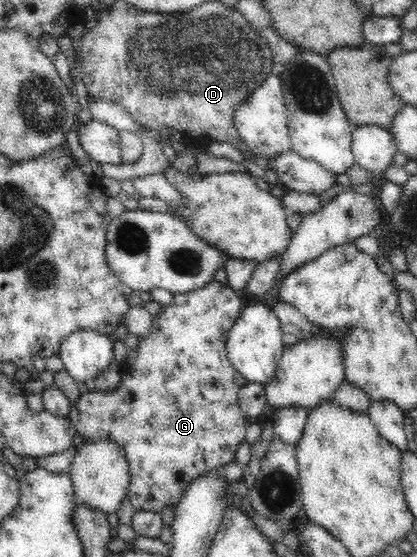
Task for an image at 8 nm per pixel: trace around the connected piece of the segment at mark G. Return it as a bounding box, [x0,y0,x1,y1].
[68,279,253,514]

